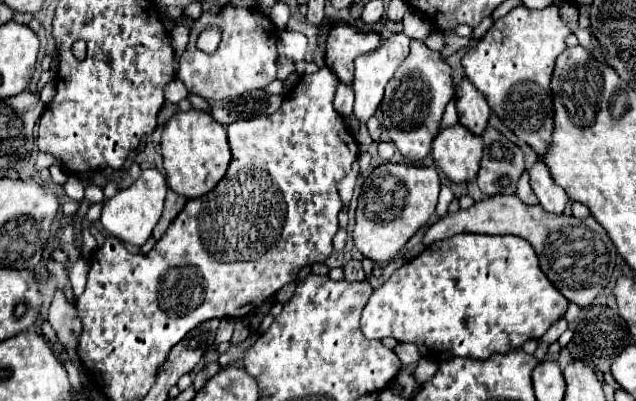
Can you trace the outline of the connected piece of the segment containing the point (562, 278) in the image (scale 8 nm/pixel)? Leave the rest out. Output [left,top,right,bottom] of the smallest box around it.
[424,195,616,307]

